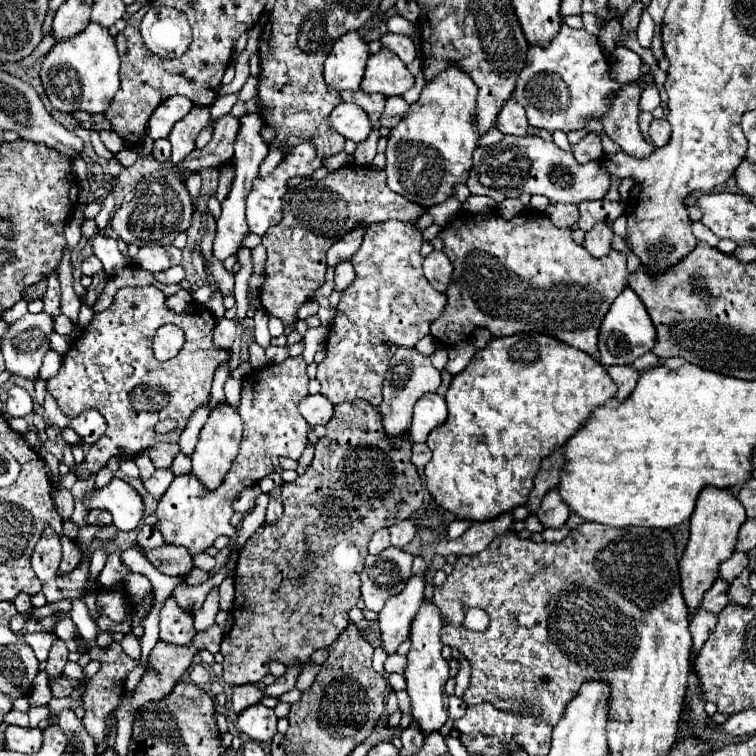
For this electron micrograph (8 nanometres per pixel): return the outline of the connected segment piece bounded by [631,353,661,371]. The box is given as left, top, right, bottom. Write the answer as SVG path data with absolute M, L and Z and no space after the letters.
M647 353L647 355L639 357L637 361L633 361L633 363L631 363L631 367L639 369L639 371L645 371L645 369L649 369L649 367L653 367L653 365L659 365L659 363L661 363L661 361L659 361L653 353Z

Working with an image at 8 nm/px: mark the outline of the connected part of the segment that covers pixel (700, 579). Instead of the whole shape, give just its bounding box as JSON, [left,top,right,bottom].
[679,487,747,617]

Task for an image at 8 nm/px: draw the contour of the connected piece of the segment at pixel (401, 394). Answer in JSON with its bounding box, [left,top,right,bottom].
[377,349,441,443]

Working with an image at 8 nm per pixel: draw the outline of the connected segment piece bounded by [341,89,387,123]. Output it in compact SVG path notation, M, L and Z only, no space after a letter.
M357 89L357 91L345 91L345 93L341 93L341 97L347 103L359 105L369 115L371 123L377 123L379 121L381 113L383 113L383 107L385 107L385 99L387 99L381 93L365 93L361 89Z

